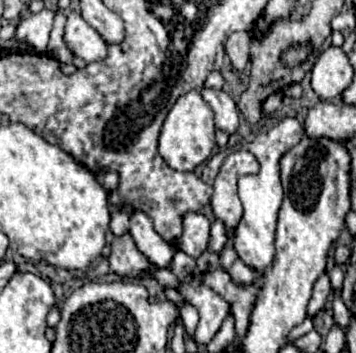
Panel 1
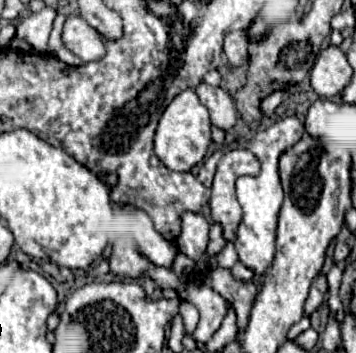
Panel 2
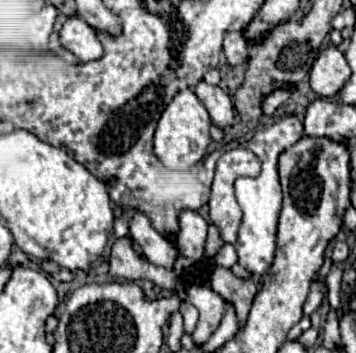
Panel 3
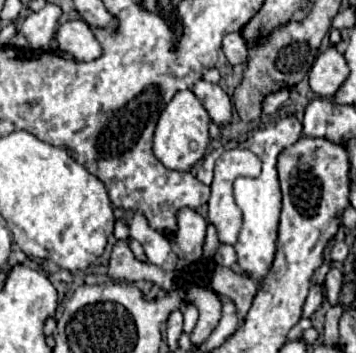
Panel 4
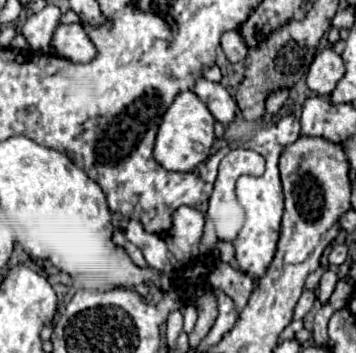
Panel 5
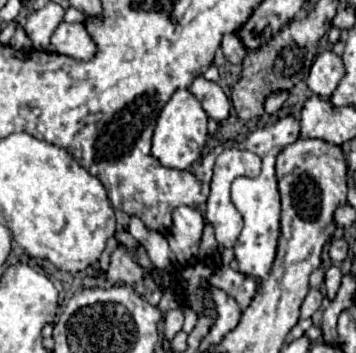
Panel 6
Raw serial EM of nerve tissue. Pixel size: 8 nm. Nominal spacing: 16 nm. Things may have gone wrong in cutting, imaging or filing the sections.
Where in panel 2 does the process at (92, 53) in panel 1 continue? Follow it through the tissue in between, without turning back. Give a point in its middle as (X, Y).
(87, 44)

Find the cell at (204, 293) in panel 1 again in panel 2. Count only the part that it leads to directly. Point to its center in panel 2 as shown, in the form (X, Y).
(213, 307)

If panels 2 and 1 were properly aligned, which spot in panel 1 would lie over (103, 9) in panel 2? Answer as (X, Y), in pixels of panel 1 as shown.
(103, 10)

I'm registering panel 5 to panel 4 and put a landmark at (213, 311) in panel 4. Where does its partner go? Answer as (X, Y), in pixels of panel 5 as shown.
(211, 310)

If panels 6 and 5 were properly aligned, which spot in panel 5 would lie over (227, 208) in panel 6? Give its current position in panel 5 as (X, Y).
(229, 204)

